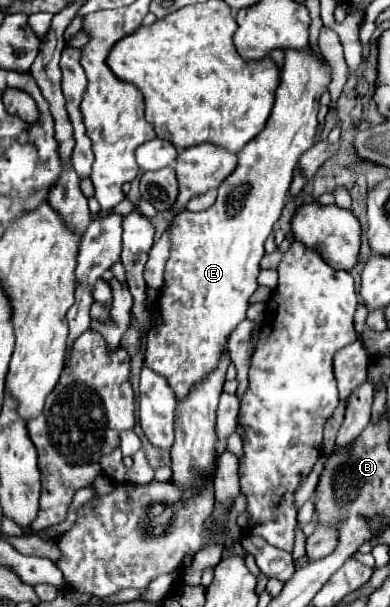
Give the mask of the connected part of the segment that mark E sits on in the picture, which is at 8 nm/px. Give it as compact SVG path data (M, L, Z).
M287 50L285 66L281 70L281 82L275 92L275 106L271 110L267 126L237 154L237 168L219 186L217 202L203 212L185 210L173 220L171 256L165 266L165 288L161 290L161 298L159 298L159 312L163 316L163 326L157 332L149 332L147 336L145 366L167 376L169 384L177 394L177 400L185 398L189 394L189 388L217 366L231 330L241 320L245 320L245 312L249 306L247 300L259 286L257 284L257 276L261 270L259 262L265 254L263 242L271 234L277 220L281 218L285 196L293 180L293 172L297 168L299 156L315 144L313 140L319 124L317 122L319 98L327 90L329 82L331 82L331 68L327 62L319 62L315 52Z

